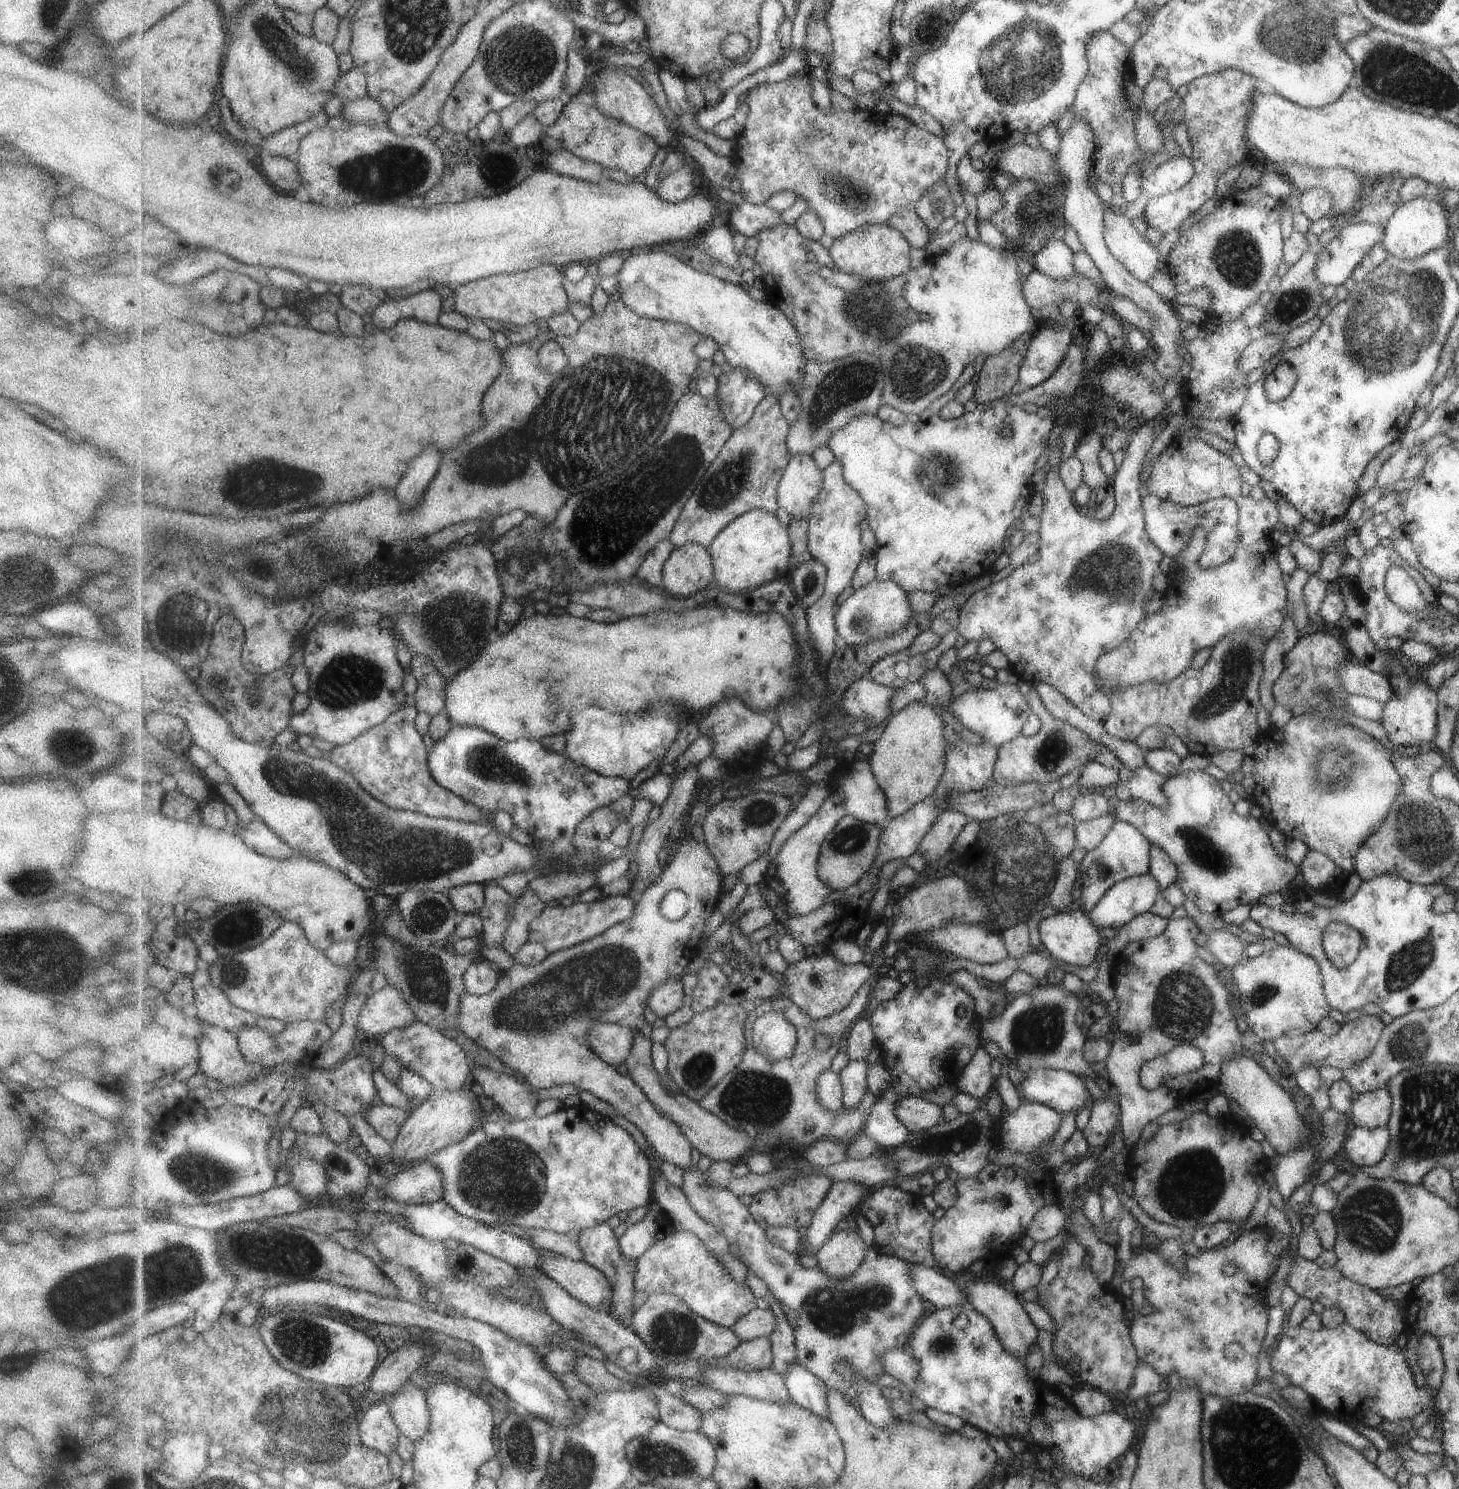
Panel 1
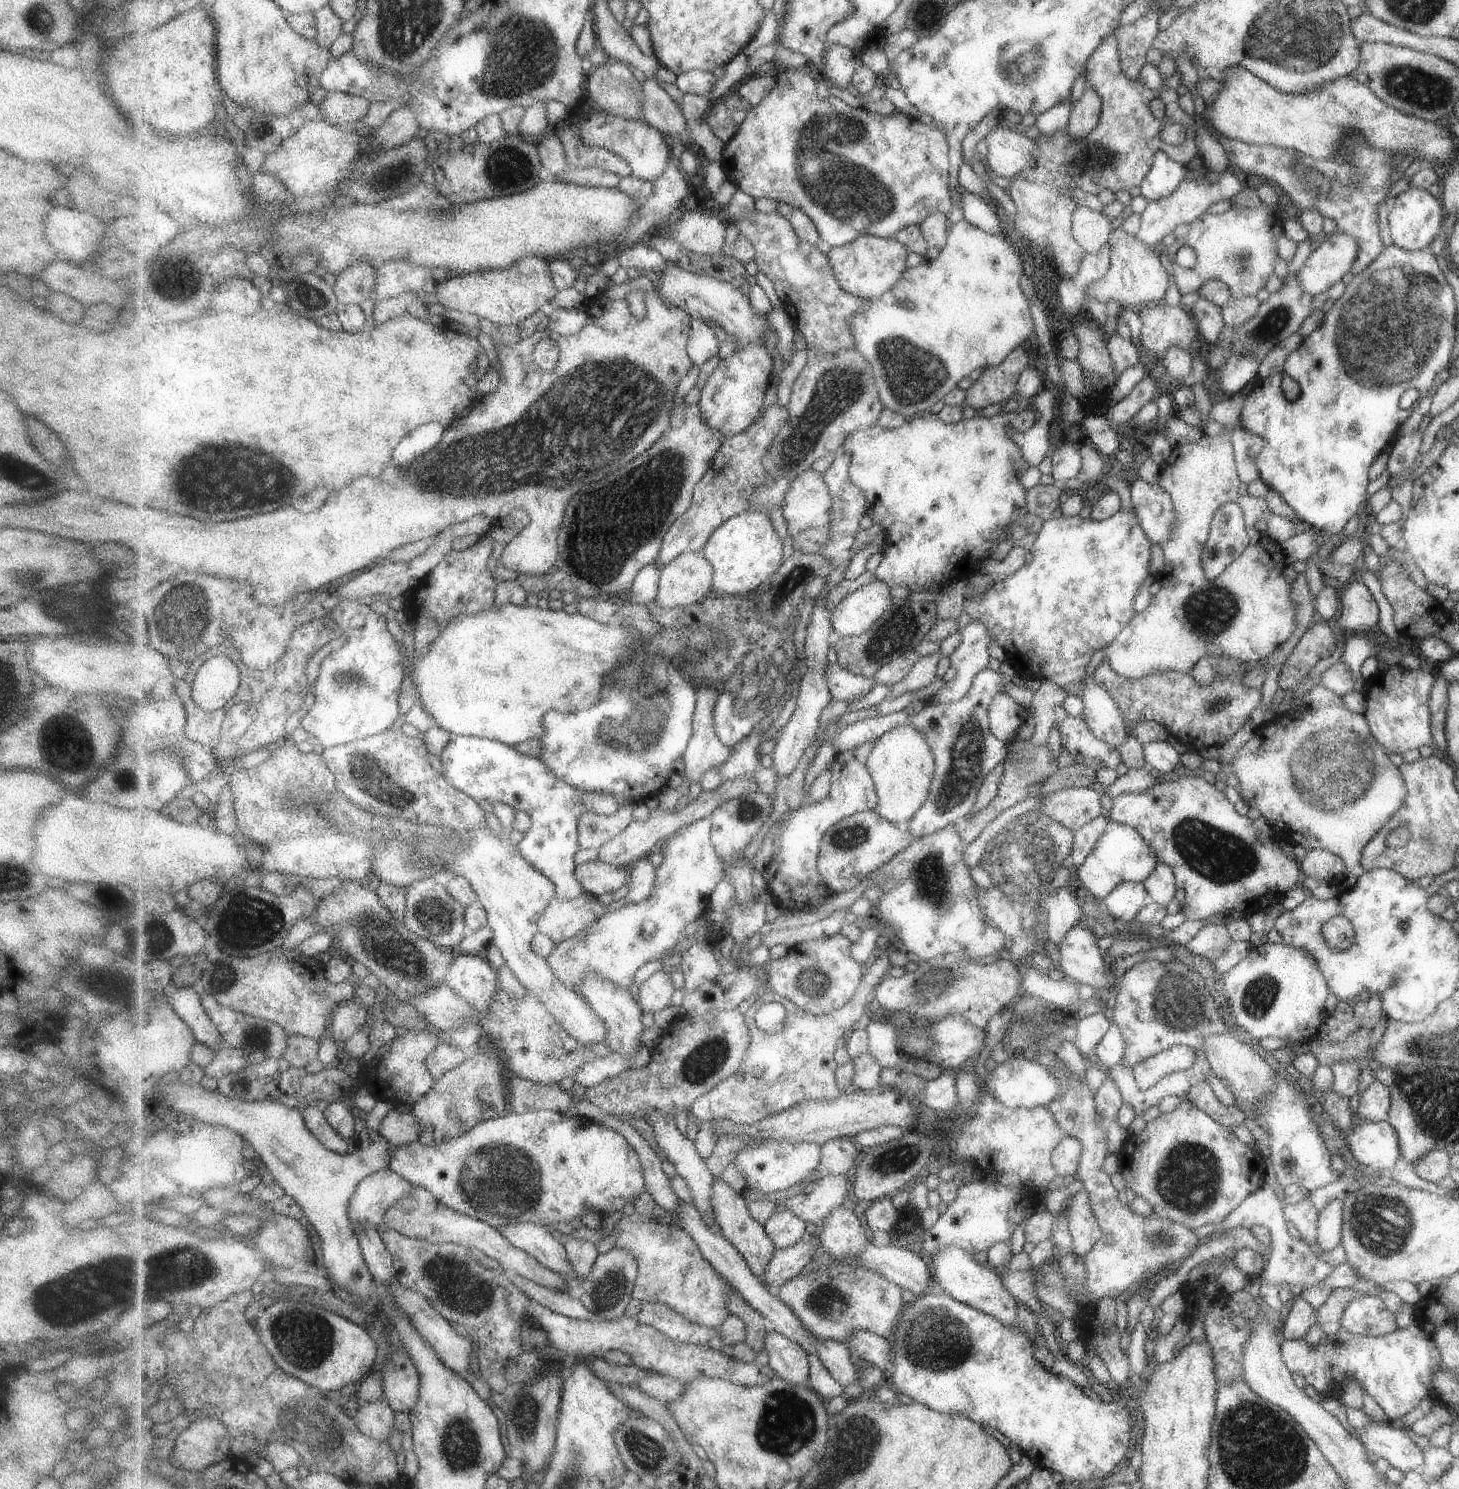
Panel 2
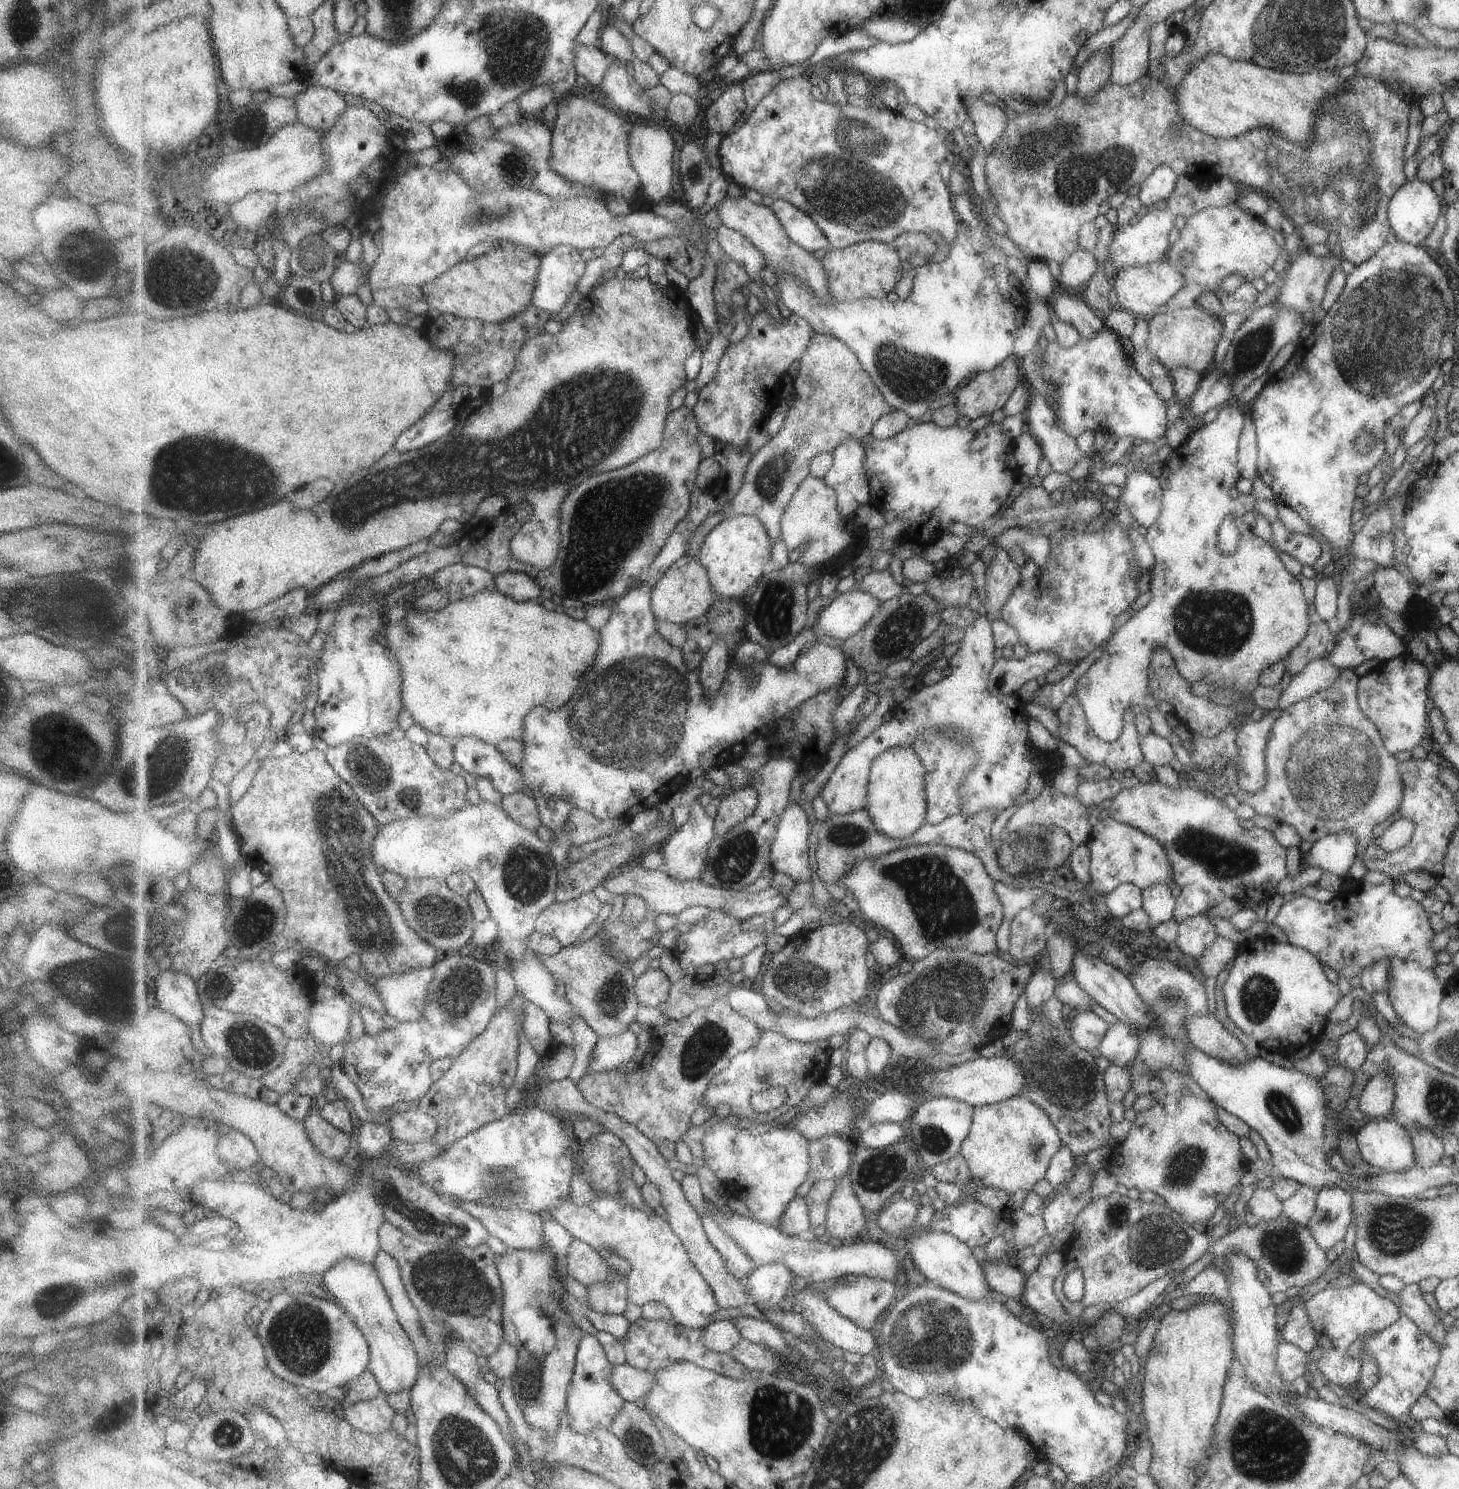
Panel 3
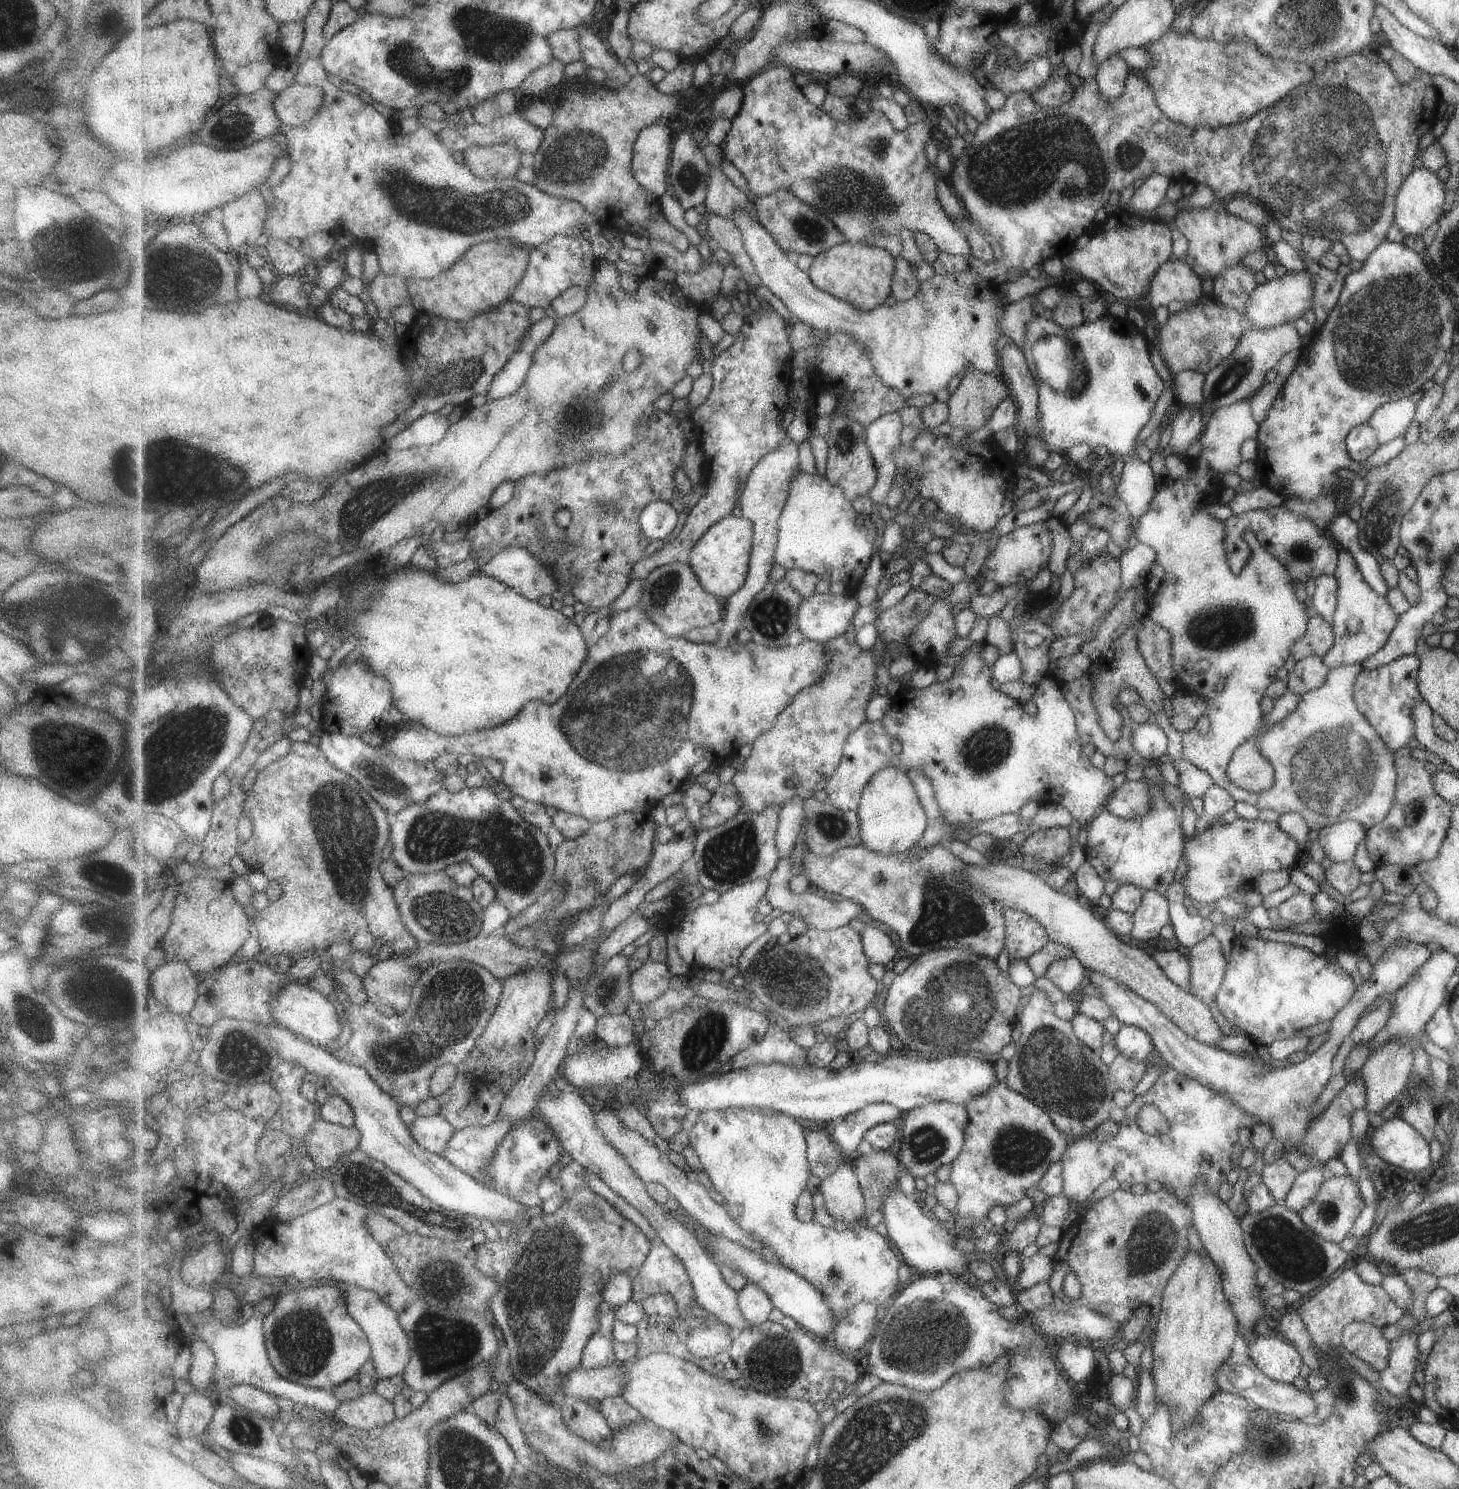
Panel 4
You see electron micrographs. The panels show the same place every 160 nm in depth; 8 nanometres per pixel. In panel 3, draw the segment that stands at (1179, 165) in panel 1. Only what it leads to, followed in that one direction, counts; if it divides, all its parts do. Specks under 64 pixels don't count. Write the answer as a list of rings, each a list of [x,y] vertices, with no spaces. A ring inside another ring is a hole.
[[[1159,165],[1139,183],[1139,192],[1136,197],[1143,206],[1155,206],[1171,194],[1177,177],[1172,168]]]

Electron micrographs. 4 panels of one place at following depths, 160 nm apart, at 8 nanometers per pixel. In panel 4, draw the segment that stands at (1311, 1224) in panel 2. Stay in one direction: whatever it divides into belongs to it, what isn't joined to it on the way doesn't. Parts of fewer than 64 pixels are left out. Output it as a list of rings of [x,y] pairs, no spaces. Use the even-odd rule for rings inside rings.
[[[1312,1168],[1298,1173],[1291,1188],[1283,1198],[1283,1204],[1289,1210],[1298,1213],[1313,1200],[1319,1185],[1325,1179],[1321,1168]]]

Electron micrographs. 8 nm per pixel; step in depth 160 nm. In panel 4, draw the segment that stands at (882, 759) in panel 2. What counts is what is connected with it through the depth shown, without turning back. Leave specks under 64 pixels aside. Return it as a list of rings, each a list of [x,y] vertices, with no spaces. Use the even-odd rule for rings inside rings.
[[[897,765],[883,767],[868,782],[861,798],[860,816],[861,846],[869,850],[886,854],[899,854],[914,848],[921,836],[928,830],[929,818],[924,804],[915,792],[911,782],[911,772]]]

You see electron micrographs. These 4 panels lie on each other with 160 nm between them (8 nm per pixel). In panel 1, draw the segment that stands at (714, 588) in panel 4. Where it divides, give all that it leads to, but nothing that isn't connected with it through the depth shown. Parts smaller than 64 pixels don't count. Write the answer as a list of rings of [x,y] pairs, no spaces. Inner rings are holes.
[[[753,509],[728,524],[708,549],[715,564],[715,583],[722,590],[731,592],[751,591],[761,585],[775,581],[775,578],[791,562],[790,530],[780,524],[775,513]]]

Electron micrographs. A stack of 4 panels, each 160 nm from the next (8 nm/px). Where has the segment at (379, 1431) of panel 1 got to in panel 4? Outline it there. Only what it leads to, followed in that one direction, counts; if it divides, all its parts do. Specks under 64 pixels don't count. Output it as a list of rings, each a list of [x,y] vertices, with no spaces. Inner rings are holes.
[[[375,1392],[341,1403],[334,1417],[341,1423],[368,1431],[387,1426],[398,1416],[394,1402]]]

